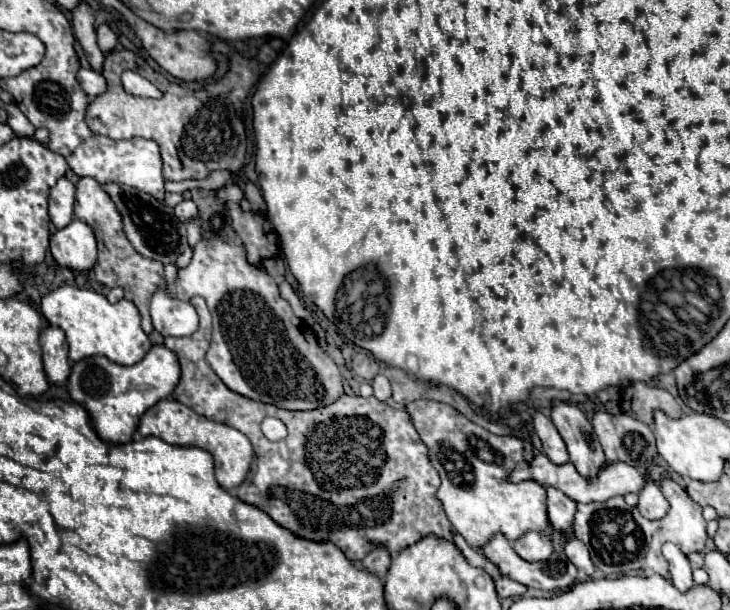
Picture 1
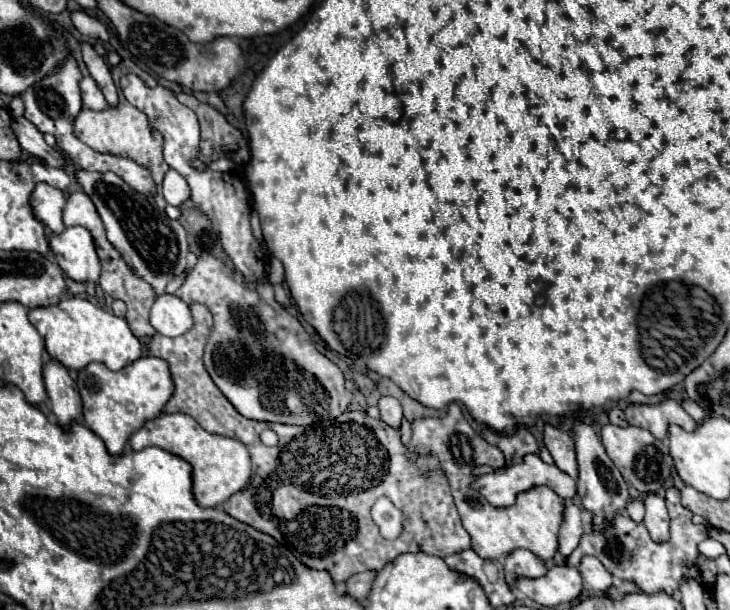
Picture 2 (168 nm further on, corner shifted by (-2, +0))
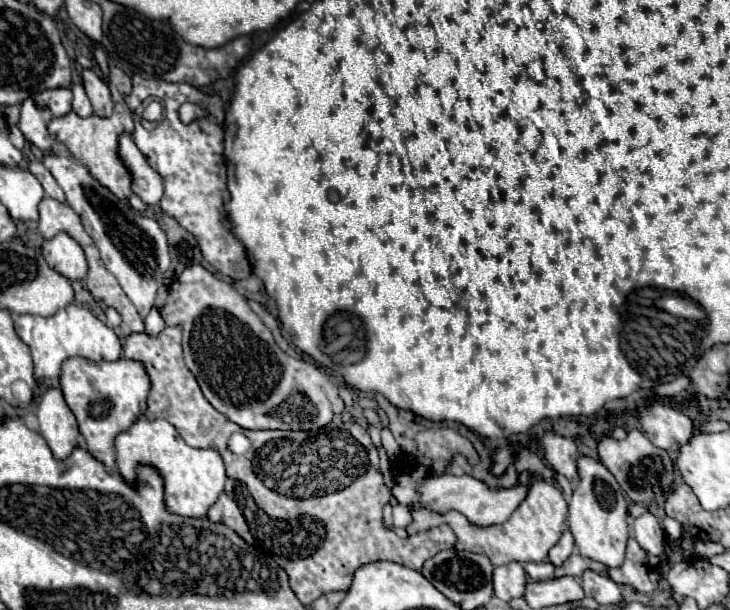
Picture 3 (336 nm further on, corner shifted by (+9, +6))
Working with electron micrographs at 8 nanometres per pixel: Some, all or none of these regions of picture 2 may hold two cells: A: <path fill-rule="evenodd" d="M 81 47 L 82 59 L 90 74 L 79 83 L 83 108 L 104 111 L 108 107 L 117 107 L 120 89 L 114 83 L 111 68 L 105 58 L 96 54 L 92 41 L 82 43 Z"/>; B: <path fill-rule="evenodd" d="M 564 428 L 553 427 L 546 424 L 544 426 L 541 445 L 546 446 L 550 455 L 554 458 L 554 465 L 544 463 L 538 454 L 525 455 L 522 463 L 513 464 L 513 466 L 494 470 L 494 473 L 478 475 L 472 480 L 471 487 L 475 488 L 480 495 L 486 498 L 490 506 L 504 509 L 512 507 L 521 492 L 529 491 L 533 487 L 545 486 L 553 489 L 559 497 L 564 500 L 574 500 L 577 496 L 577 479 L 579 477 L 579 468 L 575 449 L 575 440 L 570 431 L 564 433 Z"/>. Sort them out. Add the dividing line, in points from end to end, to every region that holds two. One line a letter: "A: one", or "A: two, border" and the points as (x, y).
A: two, border (89, 76), (95, 82), (109, 106)
B: two, border (555, 463), (565, 472), (576, 480)

